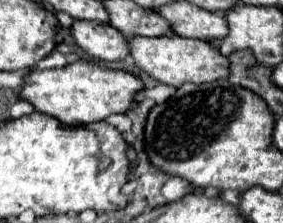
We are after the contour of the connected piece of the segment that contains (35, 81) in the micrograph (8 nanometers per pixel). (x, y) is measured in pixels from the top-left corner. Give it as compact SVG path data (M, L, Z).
M76 61L62 69L30 69L20 87L20 99L32 103L36 111L56 117L64 125L88 125L104 121L114 113L126 113L132 105L132 95L140 89L142 81L126 71L114 71L88 61Z

